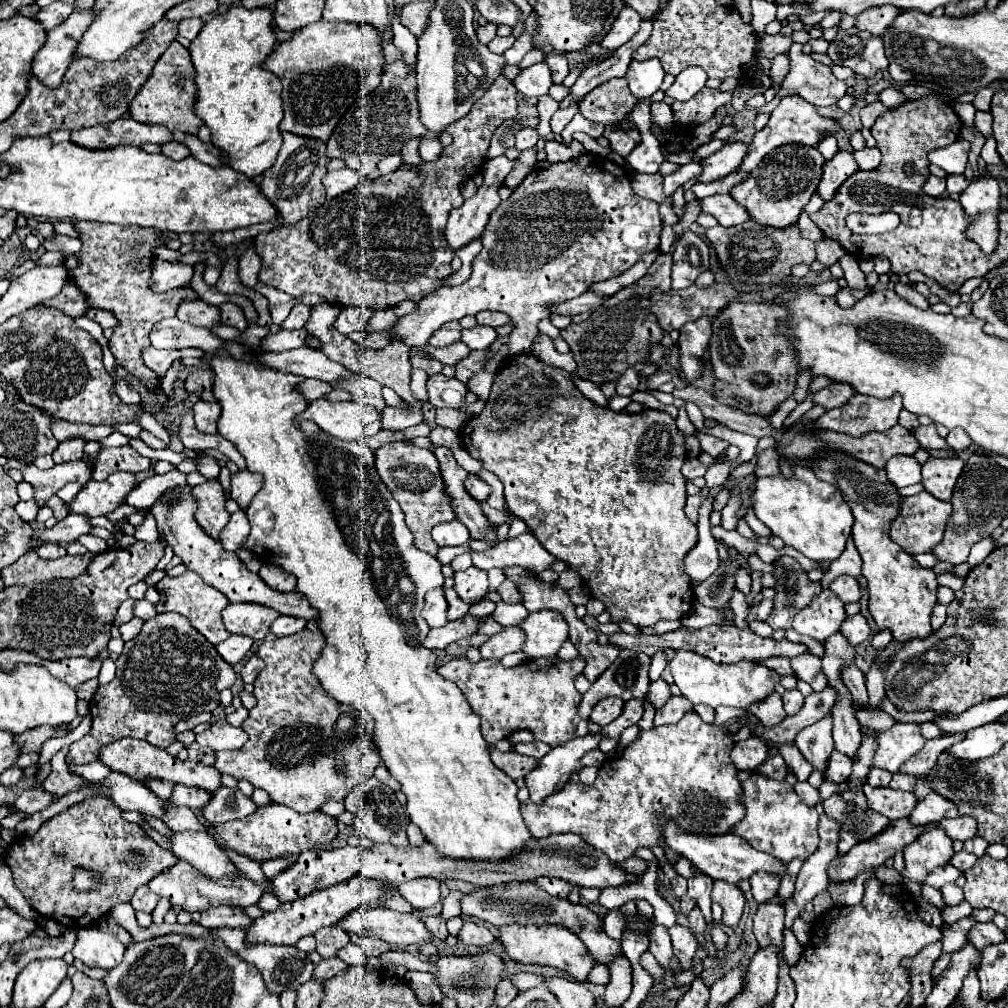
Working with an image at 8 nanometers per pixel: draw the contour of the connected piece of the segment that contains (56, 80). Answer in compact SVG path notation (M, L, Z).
M94 7L76 9L72 15L58 27L48 31L48 39L44 47L34 57L32 69L34 75L48 87L58 87L66 69L70 67L78 41L82 41L82 33L94 21Z

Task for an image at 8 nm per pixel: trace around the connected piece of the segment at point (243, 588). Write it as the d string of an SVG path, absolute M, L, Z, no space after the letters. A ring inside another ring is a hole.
M182 485L182 497L174 499L170 505L166 505L166 501L170 501L174 489L168 489L152 507L152 515L158 523L158 531L164 535L164 539L174 547L174 553L182 559L182 563L198 573L208 585L216 587L220 593L224 593L230 603L260 603L266 607L276 609L282 615L294 615L294 617L302 617L302 619L316 619L318 611L310 605L310 601L306 601L306 597L302 597L302 593L282 593L282 591L274 591L270 589L260 575L252 573L246 569L246 565L240 561L240 557L236 553L228 553L222 549L222 545L218 541L214 541L212 537L208 537L200 525L194 519L194 495L192 495L192 487L190 485Z

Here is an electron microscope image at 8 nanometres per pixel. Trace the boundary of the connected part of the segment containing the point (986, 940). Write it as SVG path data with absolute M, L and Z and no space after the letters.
M976 923L970 929L970 943L980 951L986 945L998 945L998 941L1004 941L1004 931L1000 931L994 923Z

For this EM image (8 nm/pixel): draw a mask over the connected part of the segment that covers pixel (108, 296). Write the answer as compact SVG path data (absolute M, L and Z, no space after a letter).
M74 221L78 237L82 241L78 257L78 267L68 269L68 277L86 297L88 305L108 309L116 319L118 325L108 341L110 351L114 353L120 367L124 367L132 377L140 379L148 393L156 393L160 385L160 375L144 365L142 349L150 347L150 331L152 327L168 317L174 317L178 305L188 299L200 299L194 289L180 289L172 293L154 293L148 287L154 251L156 247L166 245L168 239L178 239L176 233L164 233L158 229L142 229L142 227L120 227L120 225L104 225L104 223L90 223L90 221Z

